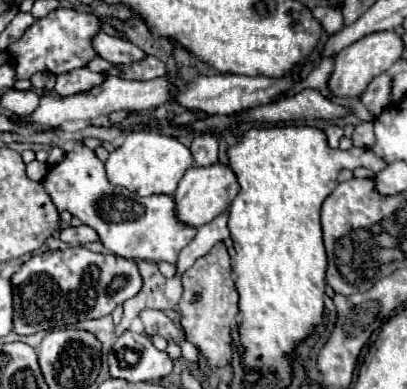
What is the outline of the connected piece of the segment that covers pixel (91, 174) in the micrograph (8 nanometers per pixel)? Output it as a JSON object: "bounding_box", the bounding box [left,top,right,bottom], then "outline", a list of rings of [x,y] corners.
{"bounding_box":[41,142,197,264],"outline":[[[77,142],[61,164],[51,166],[41,184],[59,212],[67,210],[85,226],[91,226],[99,234],[99,242],[121,258],[151,262],[165,260],[175,264],[181,248],[185,248],[197,232],[177,220],[175,202],[171,196],[153,194],[143,198],[113,186],[105,176],[105,164],[93,150],[85,148],[83,142]]]}

